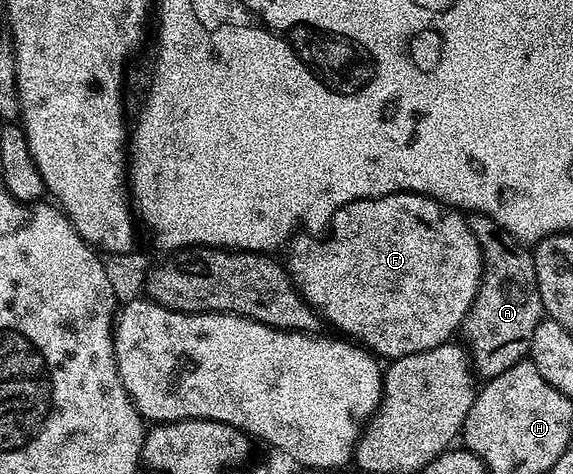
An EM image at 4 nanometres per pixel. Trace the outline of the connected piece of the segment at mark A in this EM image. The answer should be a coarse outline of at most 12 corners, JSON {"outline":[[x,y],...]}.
{"outline":[[487,214],[459,332],[474,373],[528,357],[543,309],[532,251]]}

